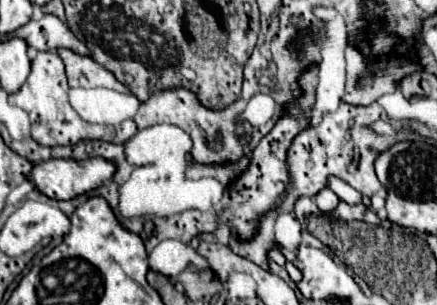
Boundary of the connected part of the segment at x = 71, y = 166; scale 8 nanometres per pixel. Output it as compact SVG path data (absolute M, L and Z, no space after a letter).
M92 156L86 160L46 160L34 166L30 180L34 180L36 188L42 194L56 198L56 200L70 200L80 194L86 194L88 190L98 188L104 180L112 178L114 172L116 172L116 166L110 160L100 158L100 156Z

